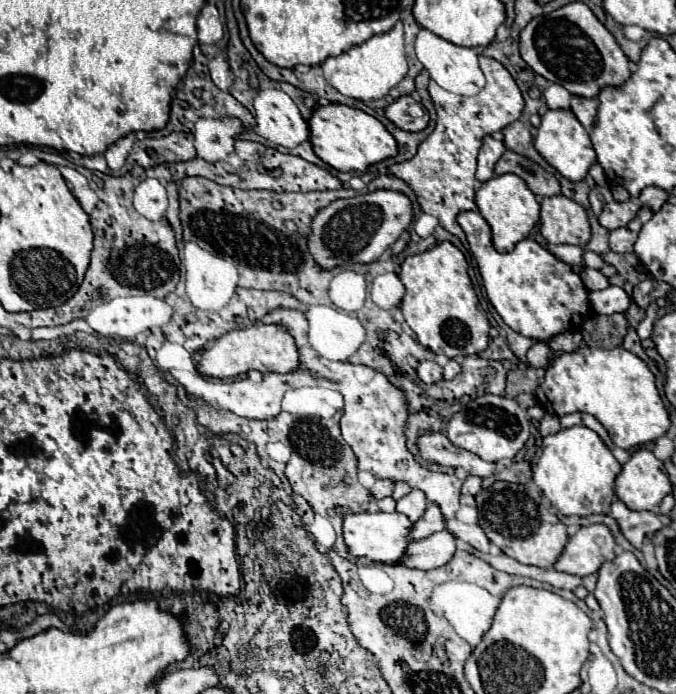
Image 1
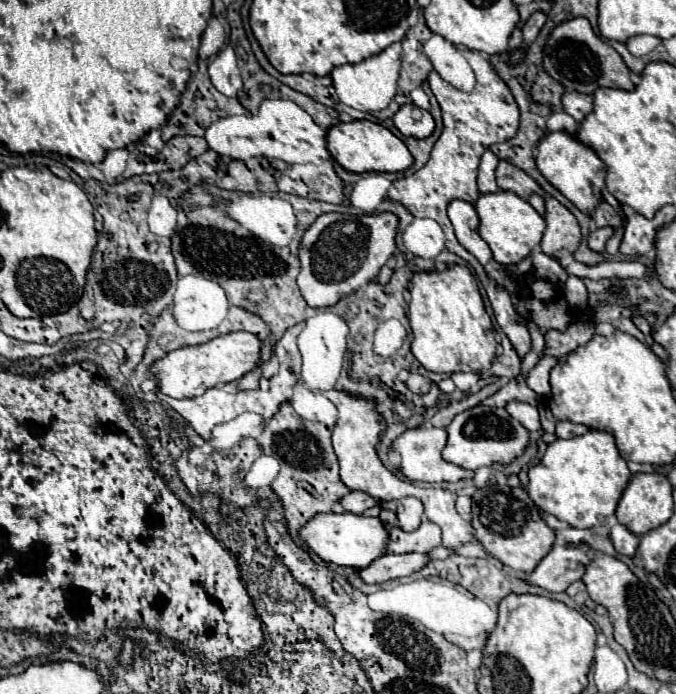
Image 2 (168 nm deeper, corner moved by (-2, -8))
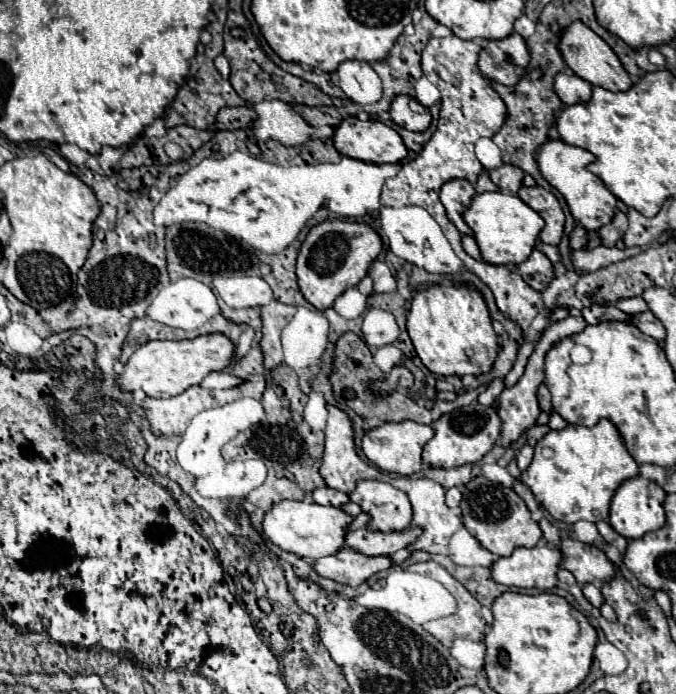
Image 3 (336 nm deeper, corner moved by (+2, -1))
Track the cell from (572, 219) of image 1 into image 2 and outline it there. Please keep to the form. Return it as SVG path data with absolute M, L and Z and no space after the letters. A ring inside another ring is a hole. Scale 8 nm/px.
M545 198L547 230L541 238L541 250L557 260L571 256L581 242L581 228L575 216L555 198Z

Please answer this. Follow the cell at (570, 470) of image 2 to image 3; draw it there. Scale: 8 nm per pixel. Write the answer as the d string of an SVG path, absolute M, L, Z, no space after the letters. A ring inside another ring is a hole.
M601 419L593 427L569 425L563 431L549 431L535 445L533 461L521 473L521 481L553 519L571 525L577 521L607 521L613 493L625 479L637 475L637 463L625 449L617 427L609 419Z

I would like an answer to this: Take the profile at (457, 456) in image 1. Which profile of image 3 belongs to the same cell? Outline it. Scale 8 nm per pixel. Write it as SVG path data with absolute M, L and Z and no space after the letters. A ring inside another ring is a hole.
M401 421L401 423L383 423L375 429L371 429L363 437L363 453L369 461L373 461L379 469L397 473L397 475L413 475L423 469L423 447L425 443L435 435L435 429L431 425L415 423L415 421Z

